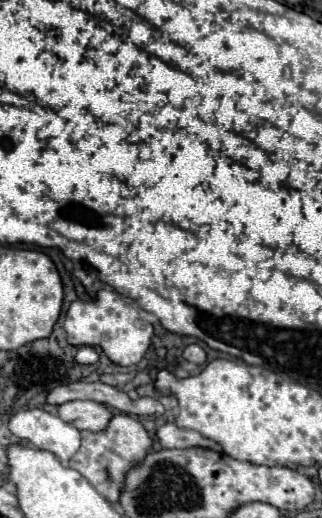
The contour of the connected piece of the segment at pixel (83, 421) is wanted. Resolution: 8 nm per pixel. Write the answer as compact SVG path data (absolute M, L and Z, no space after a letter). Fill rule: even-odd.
M72 400L68 404L62 404L58 406L58 414L74 428L90 432L106 430L112 420L112 412L104 404L96 404L90 400Z

